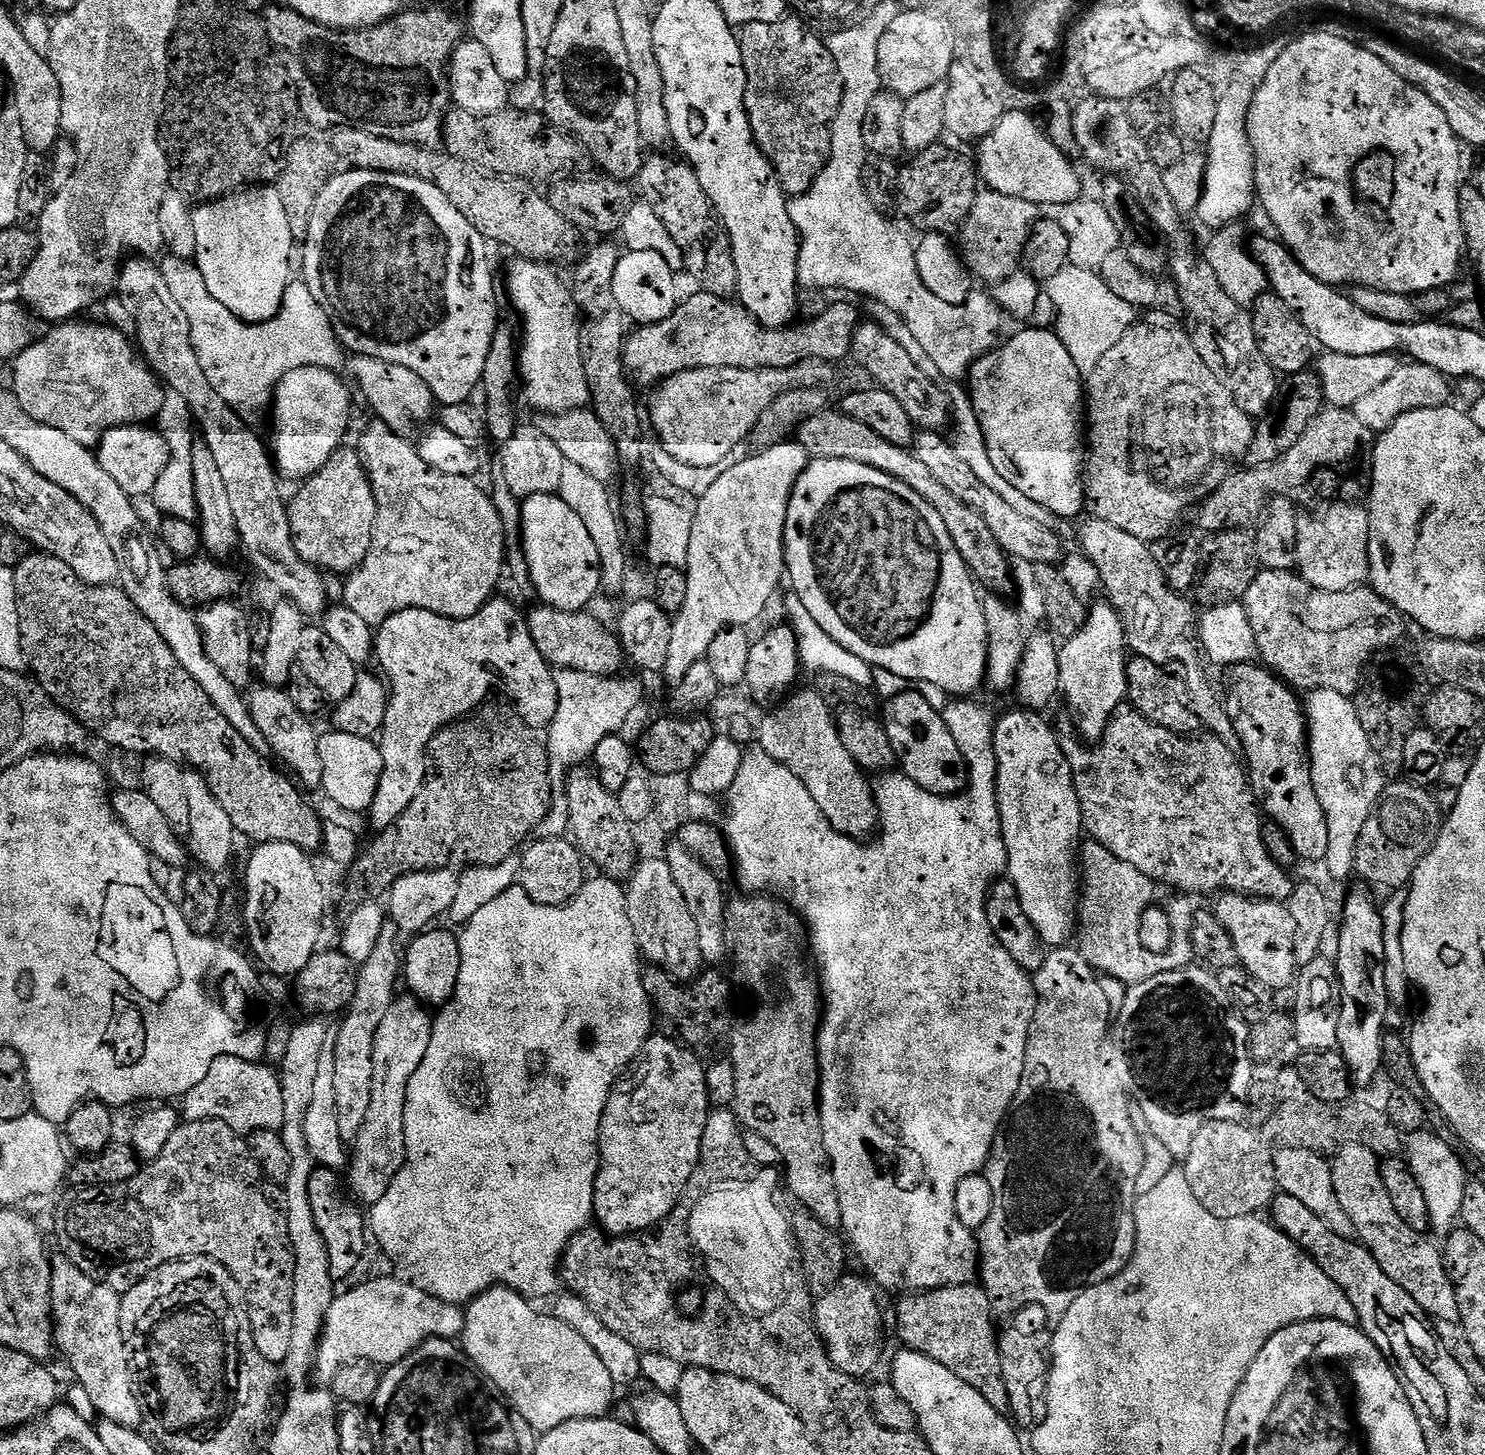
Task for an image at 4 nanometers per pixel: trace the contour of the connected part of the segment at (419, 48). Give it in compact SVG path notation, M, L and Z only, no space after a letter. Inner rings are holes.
M272 2L263 9L262 19L272 51L279 56L296 90L303 123L305 120L312 128L327 130L357 128L394 142L419 144L422 148L441 147L444 117L450 111L448 60L466 36L465 21L463 24L450 9L440 4L432 4L429 8L413 6L369 28L341 30L315 24L294 10L282 7L279 2Z

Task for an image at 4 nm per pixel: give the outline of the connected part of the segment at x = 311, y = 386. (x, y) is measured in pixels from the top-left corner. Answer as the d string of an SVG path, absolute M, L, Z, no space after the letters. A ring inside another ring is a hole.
M303 368L280 379L280 385L274 393L276 433L272 436L272 444L270 440L270 452L277 473L285 481L307 480L322 470L337 448L345 443L344 431L348 428L352 400L348 397L347 386L336 375L331 368Z

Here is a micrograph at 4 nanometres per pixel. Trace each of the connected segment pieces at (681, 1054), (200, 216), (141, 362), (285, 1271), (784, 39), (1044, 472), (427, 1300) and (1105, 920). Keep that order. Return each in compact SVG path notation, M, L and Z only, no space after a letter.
M653 1034L649 1036L636 1059L628 1065L620 1079L612 1085L612 1091L608 1094L608 1101L604 1107L602 1122L600 1123L600 1169L596 1175L594 1206L592 1207L595 1223L610 1236L634 1236L655 1229L668 1217L670 1210L674 1210L674 1206L680 1201L681 1194L689 1187L696 1175L696 1164L702 1158L700 1150L702 1134L706 1130L706 1122L710 1111L708 1095L706 1094L706 1078L704 1077L705 1065L700 1064L700 1060L696 1056L699 1055L693 1049L677 1042L671 1035Z
M252 186L247 190L236 190L231 194L225 194L218 200L201 203L192 213L192 225L194 226L194 238L198 238L194 262L200 267L202 278L206 278L206 290L210 290L210 294L214 294L214 298L218 298L218 302L222 302L222 306L226 306L226 310L230 310L240 320L250 324L264 324L267 320L273 320L280 313L282 298L290 283L288 263L292 260L292 247L294 247L294 241L290 234L290 222L286 222L282 198L276 192L275 187Z
M84 318L49 328L14 361L16 401L30 418L95 449L106 430L156 417L165 391L129 337L107 322L87 324Z
M189 1120L181 1122L170 1134L170 1142L166 1142L166 1147L162 1149L162 1154L158 1158L147 1161L137 1172L134 1178L130 1178L124 1184L105 1184L103 1186L80 1186L76 1192L65 1191L64 1201L56 1208L56 1221L52 1228L56 1231L56 1240L60 1243L59 1251L70 1262L79 1264L90 1278L94 1278L99 1284L105 1284L121 1294L129 1292L137 1282L149 1276L156 1268L161 1268L164 1264L170 1264L173 1260L187 1260L190 1256L209 1256L212 1260L217 1260L226 1270L230 1270L240 1289L244 1291L247 1303L255 1306L261 1304L262 1307L276 1308L279 1304L284 1306L292 1303L292 1246L288 1243L288 1214L284 1210L284 1205L278 1199L278 1192L269 1181L265 1180L260 1168L254 1162L254 1158L248 1149L248 1141L243 1135L237 1134L226 1126L226 1122L217 1120Z
M785 18L778 22L754 22L739 29L738 39L742 66L746 70L744 105L750 122L752 136L762 154L772 164L781 188L789 197L801 196L814 186L818 174L828 161L832 141L832 123L842 104L844 83L836 69L828 45L819 40L800 18Z
M1033 326L1025 328L1027 328L1025 332L1010 337L1005 344L1003 341L972 365L970 397L973 406L976 408L977 420L981 424L981 430L985 434L985 442L988 444L990 458L994 462L995 469L1002 474L1002 477L1006 478L1006 481L1010 482L1020 493L1026 494L1026 497L1030 498L1031 501L1038 502L1039 506L1046 507L1056 515L1076 518L1076 515L1080 511L1083 513L1086 508L1084 477L1082 475L1086 468L1086 448L1082 443L1082 373L1078 370L1078 366L1074 366L1074 358L1070 358L1070 350L1066 350L1066 346L1060 341L1055 331Z
M395 1275L380 1276L377 1280L368 1280L349 1292L335 1297L324 1319L324 1334L320 1337L318 1360L328 1374L335 1373L345 1364L355 1364L357 1360L367 1360L377 1366L391 1366L406 1358L422 1342L427 1340L455 1341L464 1330L464 1308L459 1304L442 1302L406 1282L397 1280Z
M1095 842L1081 847L1078 852L1078 872L1082 877L1082 887L1078 892L1078 949L1084 956L1090 968L1105 976L1113 976L1120 979L1127 986L1137 984L1139 980L1154 978L1154 974L1169 972L1175 968L1186 968L1193 963L1192 955L1192 922L1194 919L1194 907L1191 899L1176 898L1172 908L1167 909L1169 920L1172 922L1172 940L1168 943L1166 952L1148 952L1140 944L1140 916L1147 908L1153 907L1158 891L1157 885L1150 877L1144 876L1142 870L1134 870L1130 862L1122 862L1118 854L1110 854L1106 846Z

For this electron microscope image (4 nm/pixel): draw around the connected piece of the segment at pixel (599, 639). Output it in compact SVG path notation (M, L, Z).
M547 606L537 607L532 613L527 613L528 629L532 631L538 654L542 654L542 658L553 669L615 677L619 673L616 671L626 664L619 635L609 625L608 629L598 617L591 616L591 611L567 612Z

